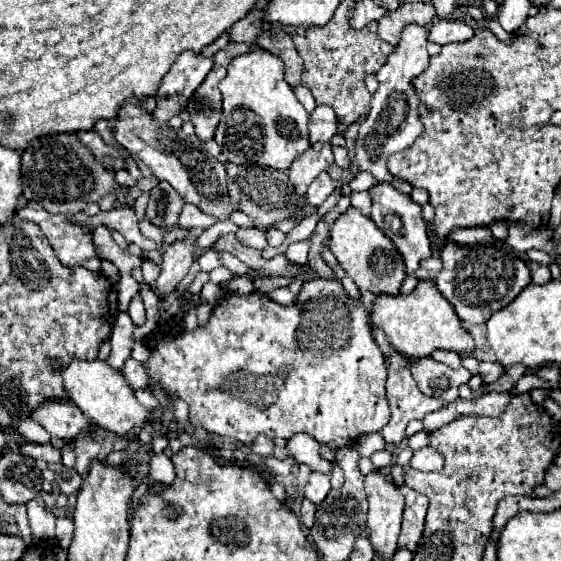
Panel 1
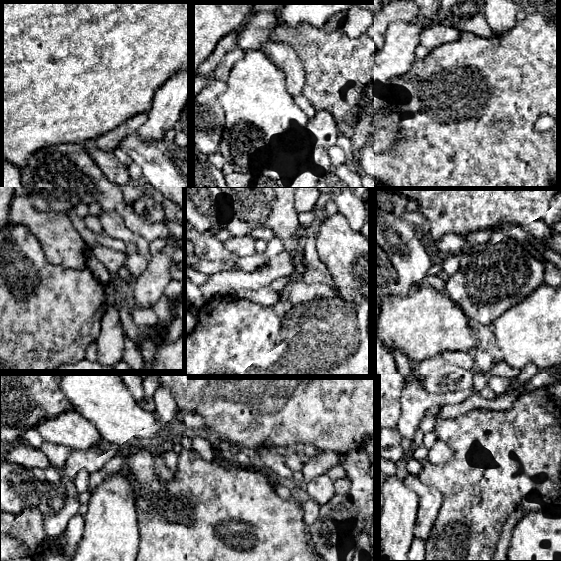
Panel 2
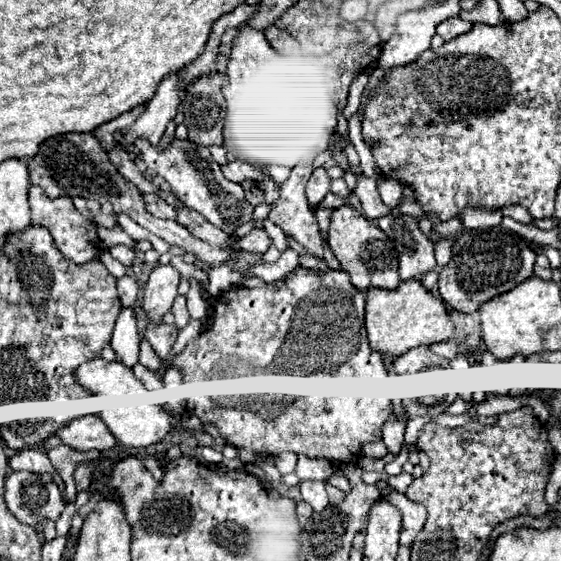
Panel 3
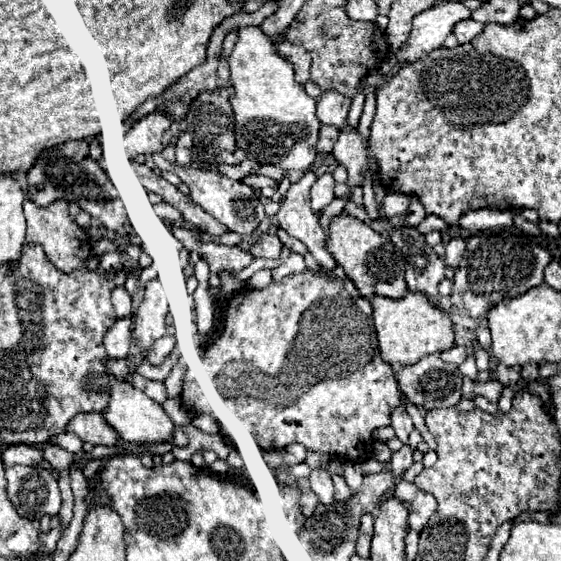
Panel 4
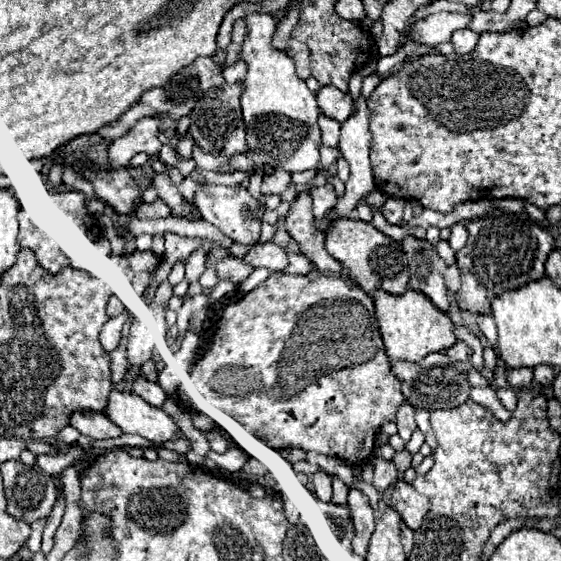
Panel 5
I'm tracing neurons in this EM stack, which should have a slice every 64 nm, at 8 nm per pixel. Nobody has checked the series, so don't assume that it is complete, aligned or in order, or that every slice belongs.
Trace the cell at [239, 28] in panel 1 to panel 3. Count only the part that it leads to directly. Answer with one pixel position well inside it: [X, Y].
[278, 3]

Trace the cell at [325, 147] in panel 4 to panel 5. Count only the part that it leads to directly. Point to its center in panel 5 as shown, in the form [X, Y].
[330, 130]

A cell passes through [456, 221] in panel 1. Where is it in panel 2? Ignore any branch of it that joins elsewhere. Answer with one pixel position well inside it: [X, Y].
[469, 152]

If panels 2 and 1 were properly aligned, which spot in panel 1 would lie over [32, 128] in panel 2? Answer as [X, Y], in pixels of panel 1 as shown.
[36, 120]

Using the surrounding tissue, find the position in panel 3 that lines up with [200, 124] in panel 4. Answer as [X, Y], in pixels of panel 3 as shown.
[194, 123]

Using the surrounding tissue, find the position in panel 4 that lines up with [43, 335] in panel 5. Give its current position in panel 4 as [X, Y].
[50, 340]

